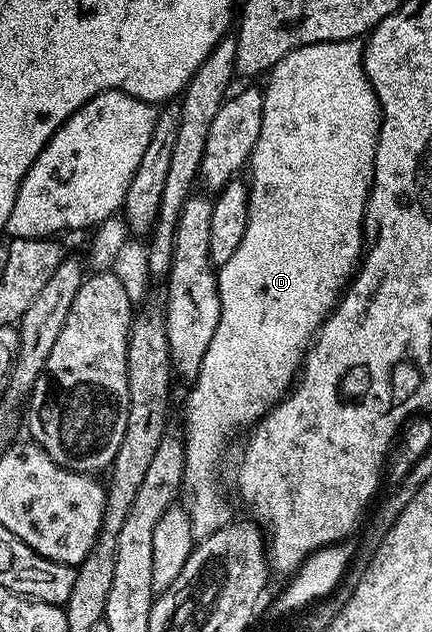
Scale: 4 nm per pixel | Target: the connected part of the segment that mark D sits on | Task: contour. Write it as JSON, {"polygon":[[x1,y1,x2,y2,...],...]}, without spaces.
{"polygon":[[361,39,357,40,337,40,336,42,320,42,319,44,309,44,303,48,292,50,287,56,282,59,275,68,270,69,268,79,270,81,264,84,264,91,262,97,264,98,264,110,262,111,262,121,260,122,260,138,256,142,254,152,250,156,250,163,248,165,248,173,250,172,251,180,248,180,248,203,246,206,246,217,248,218,248,226,244,230,244,239,240,241,240,247,237,248,236,254,232,254,232,258,228,258,228,262,224,262,217,269,216,275,218,278,218,293,220,294,220,322,216,326,216,334,212,334,212,342,208,342,208,351,204,354,204,362,200,362,200,370,198,371,198,379,193,381,190,392,190,397,186,400,186,432,184,431,184,452,186,454,186,469,182,475,182,487,188,493,190,491,190,504,188,503,188,511,190,514,190,529,194,535,195,541,208,538,212,534,216,534,216,530,220,530,225,524,231,523,232,516,226,509,226,500,218,493,218,480,214,476,210,476,210,471,218,464,218,459,222,456,222,451,226,448,226,443,233,438,234,432,238,432,241,428,245,430,253,429,254,426,262,419,266,413,271,412,273,408,277,407,284,399,286,394,290,391,292,385,295,383,296,377,299,375,302,362,306,358,306,352,309,351,311,344,314,343,318,329,322,327,326,319,334,311,334,307,339,302,343,292,346,291,351,280,354,279,354,273,360,267,360,261,364,255,364,225,366,223,366,203,370,197,370,187,374,181,374,151,378,145,378,131,382,125,382,107,378,105,378,99,374,93,374,87,370,85,370,80,366,76,366,71,362,65,362,49,364,47]]}

